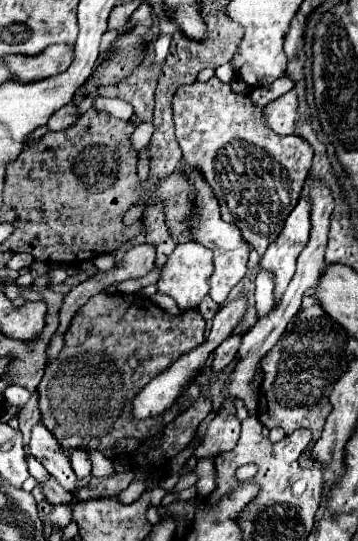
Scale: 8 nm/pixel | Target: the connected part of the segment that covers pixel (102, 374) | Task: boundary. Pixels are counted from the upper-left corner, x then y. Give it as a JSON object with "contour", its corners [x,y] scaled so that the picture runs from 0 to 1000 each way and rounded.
{"contour":[[[274,542],[251,549],[246,560],[212,575],[184,616],[184,686],[128,686],[106,712],[117,782],[134,789],[134,797],[145,797],[145,804],[179,830],[268,830],[307,848],[324,841],[313,830],[341,808],[380,808],[391,815],[408,815],[447,804],[458,793],[458,771],[413,774],[402,782],[369,778],[369,738],[385,723],[402,719],[413,704],[475,678],[503,656],[570,630],[570,601],[570,586],[553,571],[520,575],[508,582],[475,582],[453,575],[425,553],[402,553],[374,542]]]}

